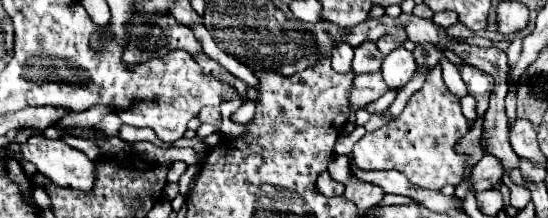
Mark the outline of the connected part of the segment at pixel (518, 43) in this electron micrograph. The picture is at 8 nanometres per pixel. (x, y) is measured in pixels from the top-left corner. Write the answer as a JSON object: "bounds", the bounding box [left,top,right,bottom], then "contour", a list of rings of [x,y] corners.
{"bounds":[507,38,522,66],"contour":[[[516,38],[510,44],[507,50],[509,66],[513,66],[519,59],[522,50],[522,39]]]}

